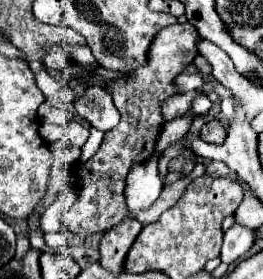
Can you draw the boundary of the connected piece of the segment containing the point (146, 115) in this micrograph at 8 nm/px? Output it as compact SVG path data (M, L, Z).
M192 23L164 27L164 31L160 31L152 43L152 51L148 55L150 65L134 71L128 81L116 81L114 105L120 111L120 123L112 131L106 131L98 153L90 161L76 167L80 197L68 211L60 215L66 231L92 235L98 231L108 231L128 217L128 207L122 197L124 179L134 163L144 163L144 159L154 153L154 145L164 123L160 115L160 101L178 94L174 79L184 71L186 65L192 65L194 57L198 55L198 41L200 37Z

